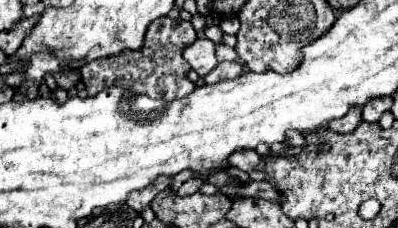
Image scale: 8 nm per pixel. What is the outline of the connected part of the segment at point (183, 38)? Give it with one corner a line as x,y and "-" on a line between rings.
170,16
154,20
146,30
146,38
140,50
124,50
118,56
98,58
82,66
80,74
88,90
88,96
96,96
100,90
110,86
124,86
138,94
148,94
150,98
160,98
166,102
188,96
196,86
186,76
190,72
190,64
182,58
182,50
194,44
196,38
198,38
196,30
192,28
190,22

